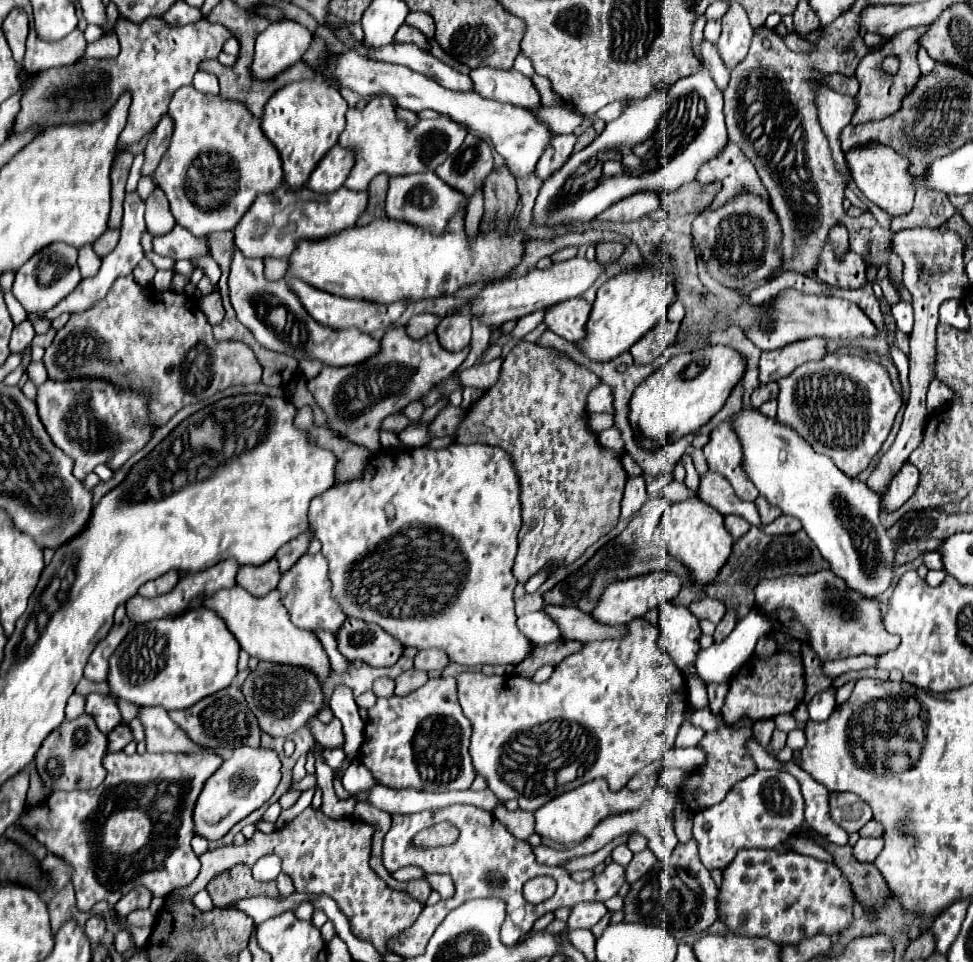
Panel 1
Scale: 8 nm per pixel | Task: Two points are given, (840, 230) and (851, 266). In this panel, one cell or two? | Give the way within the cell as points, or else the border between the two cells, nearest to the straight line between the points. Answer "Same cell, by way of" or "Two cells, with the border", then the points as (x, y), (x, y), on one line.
Two cells, with the border (829, 241), (832, 242), (832, 247), (834, 248), (836, 259), (842, 259), (844, 257), (844, 254), (849, 249), (851, 249)

